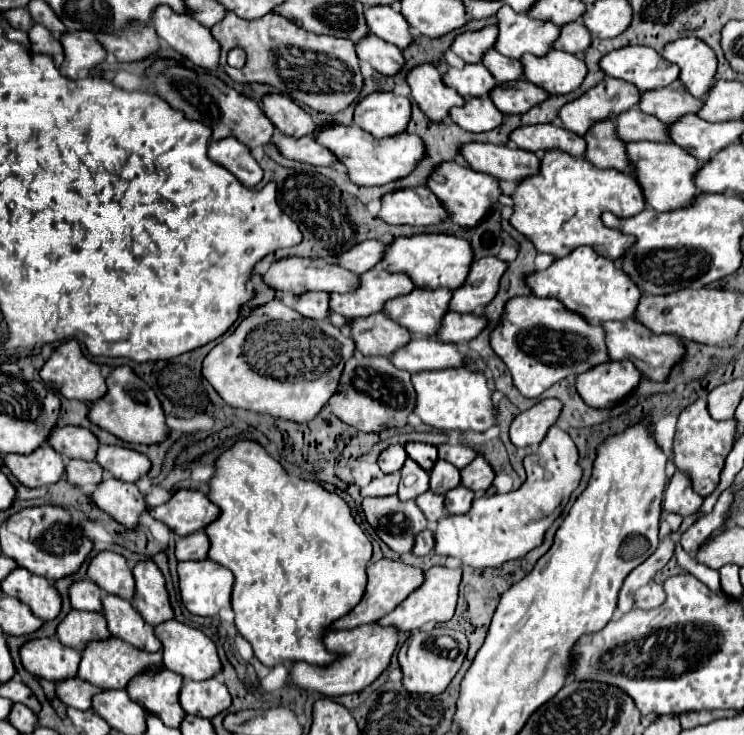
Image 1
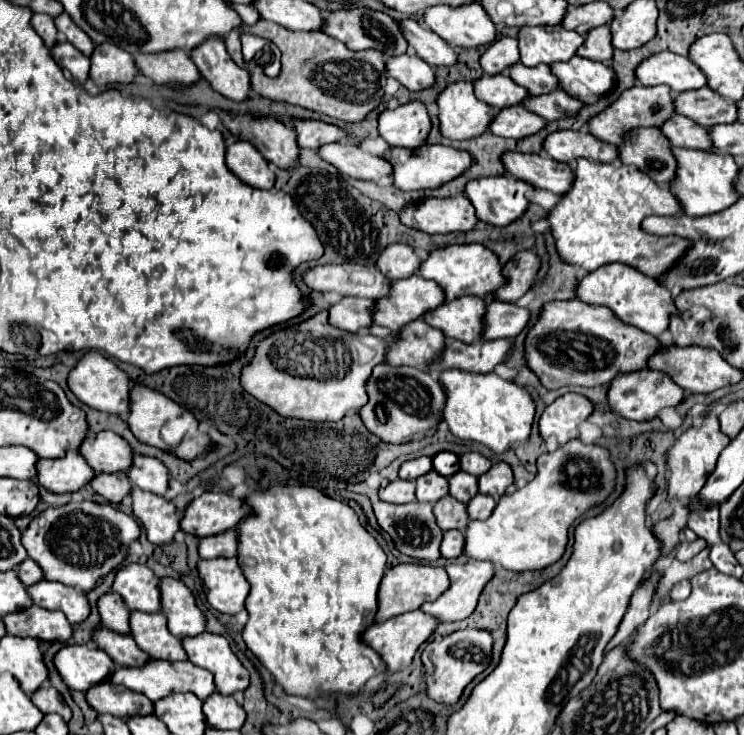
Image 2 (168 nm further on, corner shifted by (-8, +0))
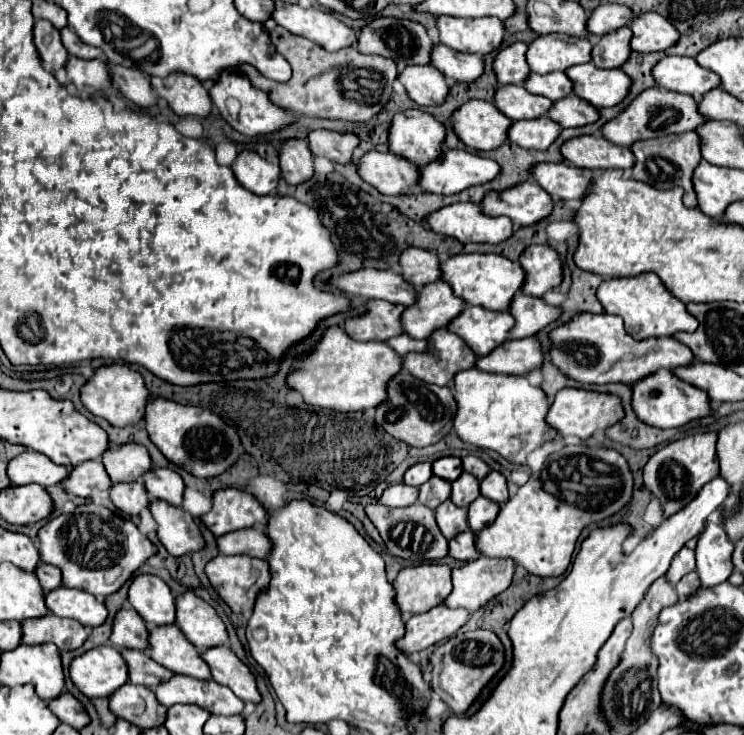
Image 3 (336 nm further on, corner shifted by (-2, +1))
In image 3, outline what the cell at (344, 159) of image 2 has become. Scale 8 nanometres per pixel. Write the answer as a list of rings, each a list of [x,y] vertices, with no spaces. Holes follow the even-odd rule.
[[[367,151],[357,161],[359,177],[385,195],[405,195],[413,191],[419,179],[419,169],[393,153]]]

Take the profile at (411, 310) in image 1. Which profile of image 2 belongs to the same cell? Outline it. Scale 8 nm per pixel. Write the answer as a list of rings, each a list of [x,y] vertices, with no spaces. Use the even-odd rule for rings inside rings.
[[[459,298],[459,302],[447,302],[447,306],[427,314],[423,320],[429,326],[443,330],[447,338],[473,344],[483,338],[485,312],[487,304],[483,298]]]

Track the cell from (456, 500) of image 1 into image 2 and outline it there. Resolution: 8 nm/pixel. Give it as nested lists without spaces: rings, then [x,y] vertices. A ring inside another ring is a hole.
[[[477,494],[469,504],[467,504],[467,514],[471,520],[487,520],[491,516],[491,512],[495,510],[497,502],[491,496],[483,496]]]

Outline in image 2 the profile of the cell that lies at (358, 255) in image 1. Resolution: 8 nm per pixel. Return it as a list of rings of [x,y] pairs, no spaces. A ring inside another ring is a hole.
[[[395,244],[395,246],[389,246],[379,256],[377,266],[379,270],[383,270],[383,274],[387,274],[387,278],[401,280],[401,278],[413,276],[421,268],[421,262],[423,260],[413,252],[411,246]]]

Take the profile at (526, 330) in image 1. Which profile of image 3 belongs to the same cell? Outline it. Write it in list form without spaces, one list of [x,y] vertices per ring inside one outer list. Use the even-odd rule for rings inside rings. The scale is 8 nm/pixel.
[[[575,313],[575,317],[555,327],[549,333],[551,339],[551,363],[559,367],[563,375],[579,383],[635,383],[657,369],[675,369],[693,363],[693,353],[687,345],[675,341],[673,337],[655,337],[645,341],[635,341],[625,333],[623,321],[609,313]]]

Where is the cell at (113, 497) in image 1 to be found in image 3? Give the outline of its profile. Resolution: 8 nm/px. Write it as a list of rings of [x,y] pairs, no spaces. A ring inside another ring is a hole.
[[[153,499],[149,503],[149,511],[157,523],[157,539],[171,555],[179,557],[203,547],[199,523],[193,515],[161,499]]]

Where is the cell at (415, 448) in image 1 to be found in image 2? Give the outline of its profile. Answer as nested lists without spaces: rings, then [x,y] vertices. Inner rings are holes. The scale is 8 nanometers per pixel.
[[[439,452],[433,456],[433,468],[435,472],[439,472],[441,476],[449,478],[453,474],[457,474],[461,470],[459,466],[459,456],[453,452]]]

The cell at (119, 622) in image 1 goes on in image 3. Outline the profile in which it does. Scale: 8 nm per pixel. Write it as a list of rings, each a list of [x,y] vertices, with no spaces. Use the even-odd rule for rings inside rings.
[[[157,625],[147,631],[149,657],[173,673],[189,675],[195,679],[211,679],[207,663],[175,625]]]

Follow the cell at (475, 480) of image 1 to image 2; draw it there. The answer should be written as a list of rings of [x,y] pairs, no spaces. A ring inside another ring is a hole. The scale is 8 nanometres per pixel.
[[[505,462],[495,464],[487,474],[479,476],[479,492],[489,494],[495,500],[499,500],[511,484],[513,484],[513,472],[511,466]]]

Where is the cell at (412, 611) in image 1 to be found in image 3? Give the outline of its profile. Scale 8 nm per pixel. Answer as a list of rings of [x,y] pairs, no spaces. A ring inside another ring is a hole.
[[[479,557],[451,571],[453,591],[443,601],[451,609],[469,609],[475,613],[489,599],[505,591],[511,583],[515,563],[511,559]]]

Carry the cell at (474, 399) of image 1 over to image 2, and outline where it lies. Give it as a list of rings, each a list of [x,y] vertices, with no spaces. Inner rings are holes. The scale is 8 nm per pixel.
[[[445,370],[439,380],[447,390],[443,420],[457,438],[485,444],[495,454],[507,452],[515,442],[527,442],[535,418],[535,402],[527,388],[507,382],[495,372],[473,374],[463,370]]]

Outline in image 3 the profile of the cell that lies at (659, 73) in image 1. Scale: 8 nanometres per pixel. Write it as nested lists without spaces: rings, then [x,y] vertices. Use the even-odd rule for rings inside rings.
[[[667,55],[653,67],[653,79],[659,87],[687,93],[693,99],[701,99],[703,93],[711,91],[713,87],[719,87],[719,77],[701,67],[691,57],[675,57]]]

